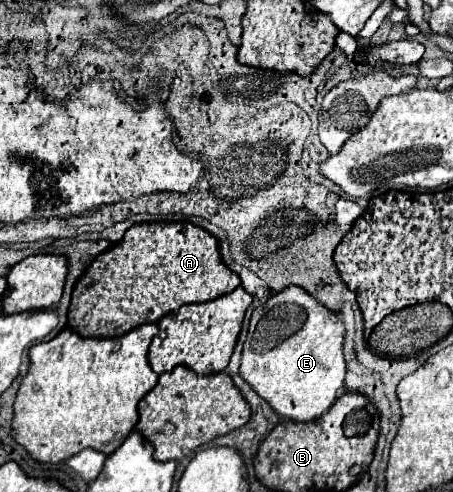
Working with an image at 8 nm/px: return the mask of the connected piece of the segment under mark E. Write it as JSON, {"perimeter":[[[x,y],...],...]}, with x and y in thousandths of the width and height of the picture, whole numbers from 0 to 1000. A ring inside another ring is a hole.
{"perimeter":[[[656,579],[629,583],[625,591],[603,596],[585,620],[576,620],[558,632],[550,677],[545,677],[545,689],[536,701],[528,762],[625,852],[691,856],[726,835],[726,827],[740,819],[740,811],[748,807],[748,799],[757,791],[757,770],[762,770],[757,685],[762,685],[762,665],[744,636],[735,636],[717,620],[700,616],[664,583],[656,583]]]}

